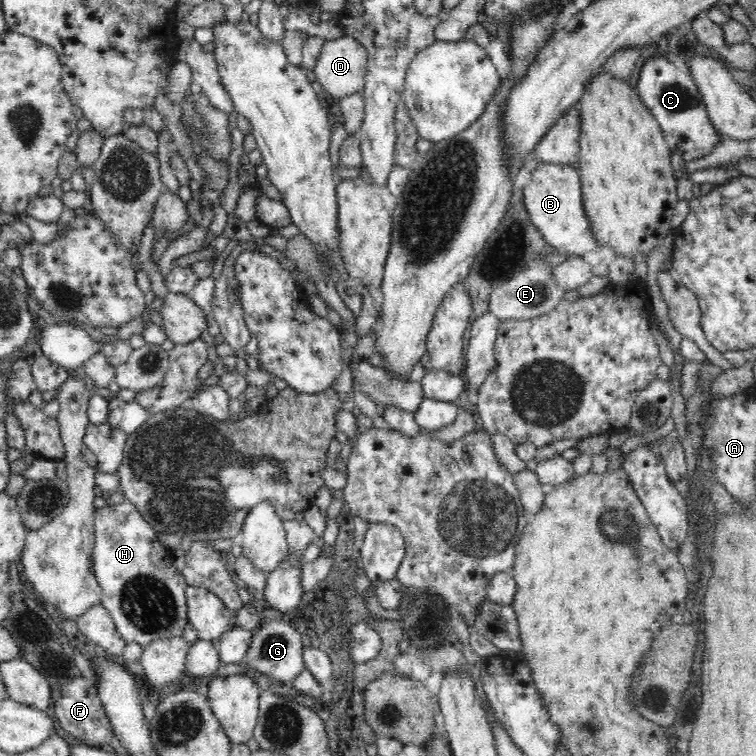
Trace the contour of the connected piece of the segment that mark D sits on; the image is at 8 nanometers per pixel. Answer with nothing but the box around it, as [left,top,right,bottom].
[313,35,368,99]

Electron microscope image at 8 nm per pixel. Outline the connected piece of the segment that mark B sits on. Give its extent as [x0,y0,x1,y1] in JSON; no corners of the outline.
[523,163,603,257]

